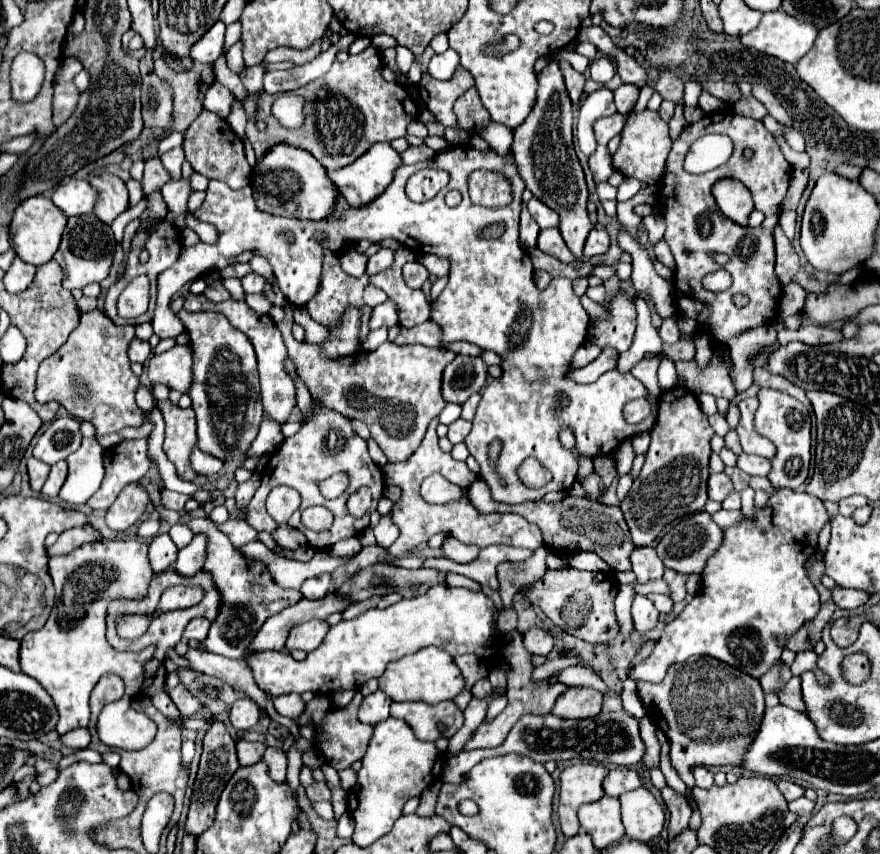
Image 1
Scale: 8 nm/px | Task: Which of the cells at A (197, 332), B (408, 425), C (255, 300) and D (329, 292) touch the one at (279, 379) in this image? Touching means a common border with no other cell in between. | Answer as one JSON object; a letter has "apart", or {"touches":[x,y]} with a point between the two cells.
{"A":{"touches":[247,338]},"B":{"touches":[283,340]},"C":{"touches":[253,309]},"D":"apart"}

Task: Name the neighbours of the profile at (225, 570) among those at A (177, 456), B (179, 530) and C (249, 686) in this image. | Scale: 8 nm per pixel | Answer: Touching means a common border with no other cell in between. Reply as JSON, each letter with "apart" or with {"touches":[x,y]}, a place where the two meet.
{"A":"apart","B":{"touches":[189,527]},"C":{"touches":[223,655]}}

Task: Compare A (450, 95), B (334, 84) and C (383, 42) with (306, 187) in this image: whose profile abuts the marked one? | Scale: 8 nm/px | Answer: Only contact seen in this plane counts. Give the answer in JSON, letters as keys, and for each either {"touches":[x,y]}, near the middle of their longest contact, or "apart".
{"A":"apart","B":{"touches":[299,148]},"C":"apart"}

